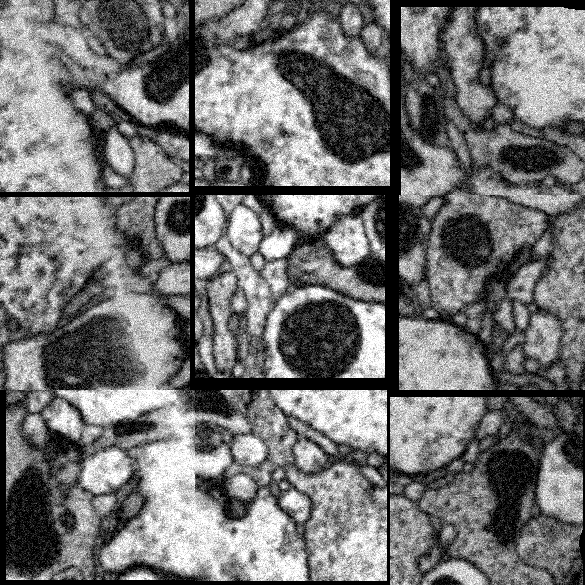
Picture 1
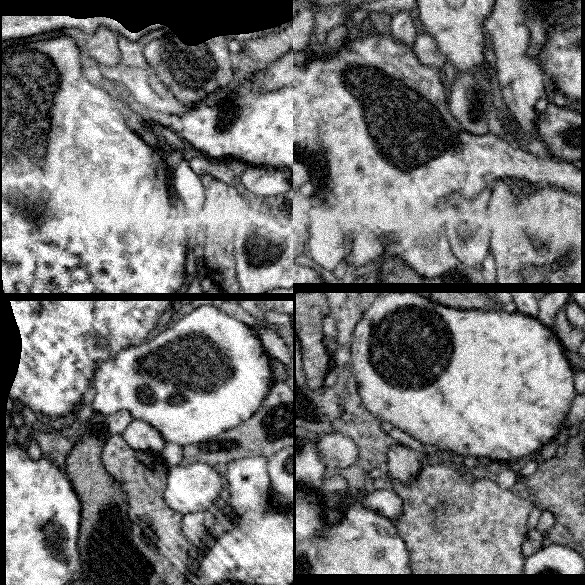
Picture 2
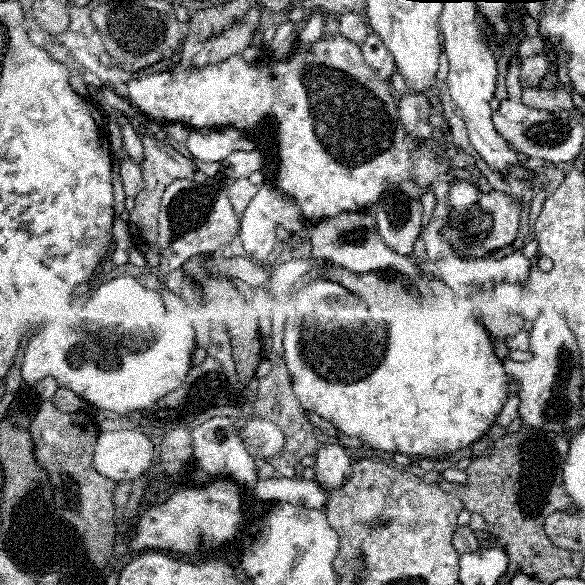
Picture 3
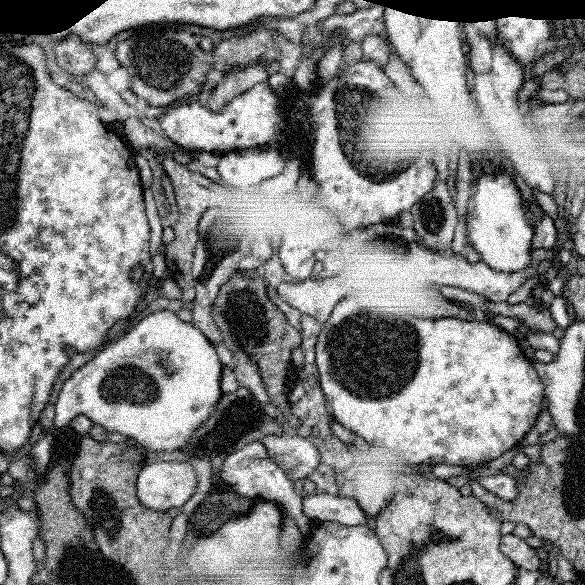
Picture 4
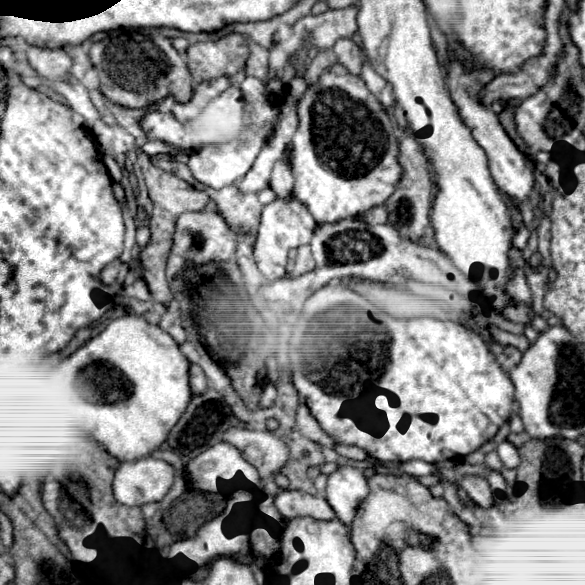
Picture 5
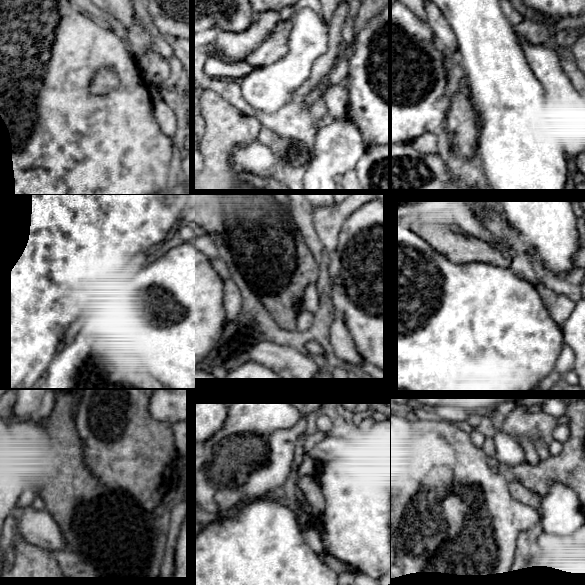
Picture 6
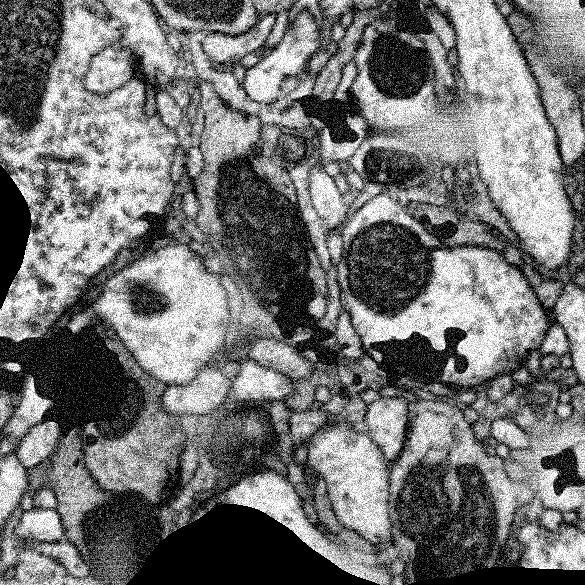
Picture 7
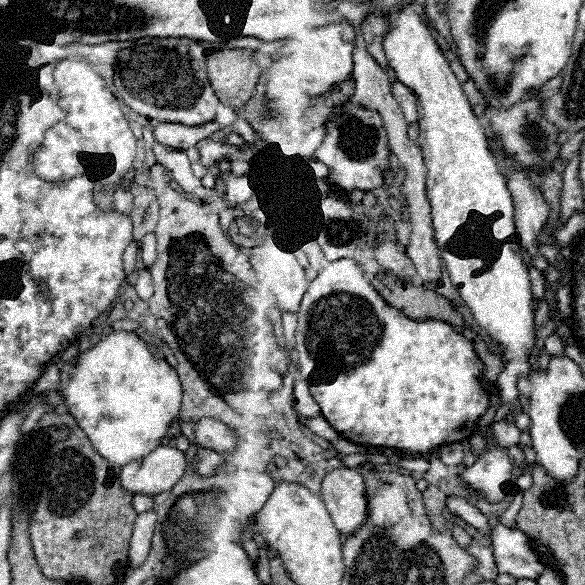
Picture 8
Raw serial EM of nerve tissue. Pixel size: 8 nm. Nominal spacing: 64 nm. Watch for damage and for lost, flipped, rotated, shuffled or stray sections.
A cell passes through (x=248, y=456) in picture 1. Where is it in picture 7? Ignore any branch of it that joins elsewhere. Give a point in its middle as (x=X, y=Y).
(x=274, y=355)

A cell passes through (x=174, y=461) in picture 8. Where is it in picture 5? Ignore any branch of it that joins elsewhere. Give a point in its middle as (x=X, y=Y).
(x=142, y=482)

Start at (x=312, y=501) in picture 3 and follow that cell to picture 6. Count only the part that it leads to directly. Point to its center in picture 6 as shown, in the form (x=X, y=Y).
(x=329, y=450)

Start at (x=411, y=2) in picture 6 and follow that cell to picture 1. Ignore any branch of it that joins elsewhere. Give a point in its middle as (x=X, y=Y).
(x=352, y=22)

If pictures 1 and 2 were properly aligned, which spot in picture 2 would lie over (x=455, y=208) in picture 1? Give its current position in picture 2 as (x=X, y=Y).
(x=505, y=203)

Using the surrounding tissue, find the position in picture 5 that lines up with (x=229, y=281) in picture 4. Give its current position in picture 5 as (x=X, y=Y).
(x=201, y=280)

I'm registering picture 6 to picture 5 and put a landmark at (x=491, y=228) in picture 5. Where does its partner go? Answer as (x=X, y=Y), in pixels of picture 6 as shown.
(x=543, y=162)

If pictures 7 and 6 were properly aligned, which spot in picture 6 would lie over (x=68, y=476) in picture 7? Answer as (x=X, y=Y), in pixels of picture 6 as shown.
(x=60, y=478)

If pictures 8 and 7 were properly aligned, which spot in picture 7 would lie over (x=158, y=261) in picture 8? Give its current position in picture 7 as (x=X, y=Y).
(x=204, y=178)

